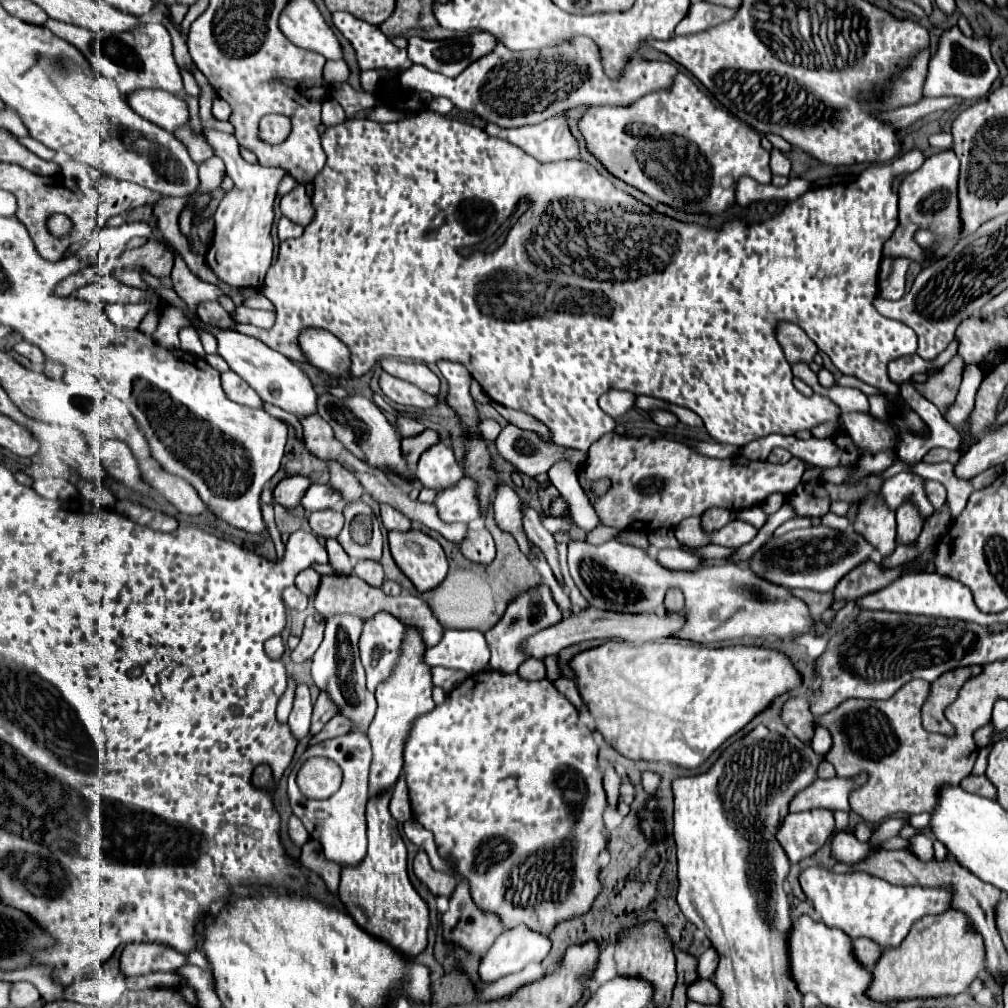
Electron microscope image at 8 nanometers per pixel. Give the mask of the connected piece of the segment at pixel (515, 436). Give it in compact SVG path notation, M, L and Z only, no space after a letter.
M507 425L499 433L495 447L505 461L509 461L519 473L525 473L529 477L547 473L547 469L559 459L569 459L575 469L579 469L585 459L583 451L565 451L555 443L547 445L539 439L537 433L519 429L515 425Z

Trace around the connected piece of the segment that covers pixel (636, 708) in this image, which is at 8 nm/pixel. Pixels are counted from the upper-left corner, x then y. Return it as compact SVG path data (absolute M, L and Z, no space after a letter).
M607 641L601 647L589 649L579 653L573 661L571 667L577 675L577 685L579 685L579 693L583 703L587 705L587 709L591 709L591 715L595 717L597 723L597 731L611 743L613 749L617 749L621 755L629 757L629 759L641 759L641 761L667 761L685 769L695 769L701 763L705 763L709 759L709 755L723 743L727 741L731 735L735 735L739 729L743 729L759 711L763 711L777 695L783 695L785 691L795 689L801 683L801 675L797 673L797 669L791 665L789 657L785 657L783 653L771 651L771 649L761 649L761 647L743 647L743 645L735 645L735 647L721 647L721 649L709 649L705 645L699 643L681 643L681 641L661 641L661 643L643 643L639 647L631 647L627 643L615 643L615 641Z

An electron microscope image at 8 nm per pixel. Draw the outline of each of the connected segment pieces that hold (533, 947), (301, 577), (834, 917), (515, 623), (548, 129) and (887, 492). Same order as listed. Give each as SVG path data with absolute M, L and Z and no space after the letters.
M515 927L501 933L491 949L481 957L479 979L493 983L501 977L523 971L533 961L543 961L549 953L549 937L533 933L525 927Z
M309 567L309 569L301 571L301 573L297 575L297 579L295 579L295 585L297 585L297 589L299 589L301 593L305 593L307 597L311 597L311 595L315 593L317 575L319 575L319 573L317 573L313 567Z
M809 867L799 875L805 897L813 903L813 909L821 915L821 921L829 927L845 931L851 939L873 939L881 949L897 947L907 937L915 919L929 913L945 913L953 909L951 887L899 887L871 875L839 875L821 867Z
M541 583L537 587L531 587L525 593L519 593L515 599L511 599L511 603L507 605L507 611L499 619L499 623L485 633L487 645L491 649L491 659L489 659L491 669L501 671L501 673L515 673L517 667L523 661L529 659L529 655L521 647L523 641L529 639L531 635L535 635L537 631L543 631L547 627L557 625L561 619L563 619L563 613L557 607L557 603L553 601L553 595L551 595L551 589L549 589L547 583Z
M557 115L539 125L529 125L519 129L503 129L499 125L487 123L485 131L491 137L499 137L517 145L519 149L533 155L541 163L579 157L579 147L565 123L565 115Z
M899 473L891 479L885 479L883 487L881 487L881 497L887 501L887 505L891 509L897 509L903 501L911 501L919 507L921 515L931 515L931 511L935 511L929 503L929 499L925 497L925 491L923 491L923 479L917 477L915 473Z

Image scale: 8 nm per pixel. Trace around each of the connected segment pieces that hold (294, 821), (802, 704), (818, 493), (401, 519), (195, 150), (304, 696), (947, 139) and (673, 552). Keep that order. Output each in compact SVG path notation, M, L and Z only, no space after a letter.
M291 815L291 817L289 817L287 833L289 833L289 839L291 839L297 847L301 847L303 843L307 843L307 841L309 841L309 835L307 835L307 831L305 831L303 823L301 823L295 815Z
M789 697L781 709L781 721L797 735L797 739L813 739L813 715L807 699Z
M799 483L787 495L787 501L799 517L823 517L831 507L831 497L821 483Z
M381 505L381 523L387 531L393 531L393 529L407 531L407 529L411 529L411 521L403 513L395 511L389 505Z
M189 122L175 131L175 137L183 141L183 144L189 149L189 153L193 155L193 161L195 161L197 165L203 163L205 159L213 157L213 149L211 149L211 145L205 141L203 133L195 134Z
M297 683L295 687L295 701L293 701L293 709L289 715L289 729L293 733L295 739L303 739L309 733L309 725L311 725L311 695L305 683Z
M943 130L942 132L935 133L935 135L931 135L931 137L929 137L929 144L931 147L939 149L939 151L943 151L943 149L951 149L953 137L951 133Z
M661 549L657 551L657 561L671 571L691 571L701 563L701 559L695 553L681 549Z

